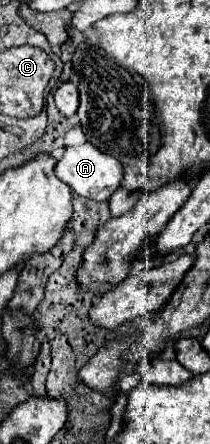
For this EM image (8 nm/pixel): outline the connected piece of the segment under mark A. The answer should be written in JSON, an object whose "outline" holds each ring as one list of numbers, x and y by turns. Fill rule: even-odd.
{"outline":[[83,143,79,147,67,147,65,155,59,159,55,167,55,173,61,181,65,181,73,189,73,193,93,199,93,201,107,201,119,189,121,179,123,179,121,163,113,159,113,155,99,151,91,143]]}

